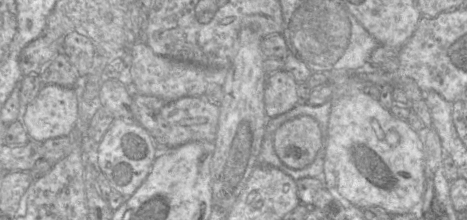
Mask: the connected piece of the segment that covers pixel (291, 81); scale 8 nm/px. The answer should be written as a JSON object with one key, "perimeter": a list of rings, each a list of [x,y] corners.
{"perimeter":[[[282,69],[267,77],[265,82],[265,112],[269,118],[284,114],[300,103],[298,82]]]}

